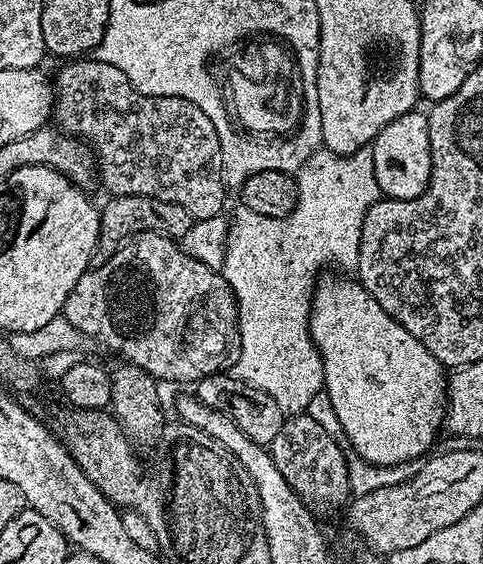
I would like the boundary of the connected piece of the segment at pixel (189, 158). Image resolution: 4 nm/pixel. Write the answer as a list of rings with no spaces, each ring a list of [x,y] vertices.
[[[78,57],[62,66],[66,67],[60,68],[58,76],[55,74],[52,79],[53,122],[64,129],[65,134],[90,144],[96,156],[96,175],[100,183],[102,179],[107,196],[147,195],[156,201],[168,201],[180,205],[194,221],[223,214],[218,136],[212,121],[196,105],[180,97],[140,93],[120,69],[95,57]]]

